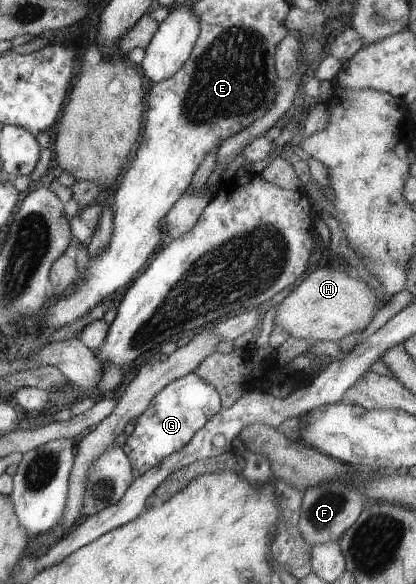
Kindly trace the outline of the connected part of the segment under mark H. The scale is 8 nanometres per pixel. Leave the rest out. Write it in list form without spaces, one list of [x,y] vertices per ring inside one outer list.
[[[328,266],[317,269],[316,272],[310,272],[304,278],[302,283],[296,285],[291,294],[284,298],[276,310],[276,316],[272,320],[272,328],[282,328],[288,332],[288,336],[302,338],[311,341],[334,341],[340,343],[342,338],[349,334],[358,332],[358,330],[366,329],[368,324],[372,322],[381,307],[381,303],[376,296],[376,292],[369,284],[359,279],[354,271],[349,269],[340,269]]]

